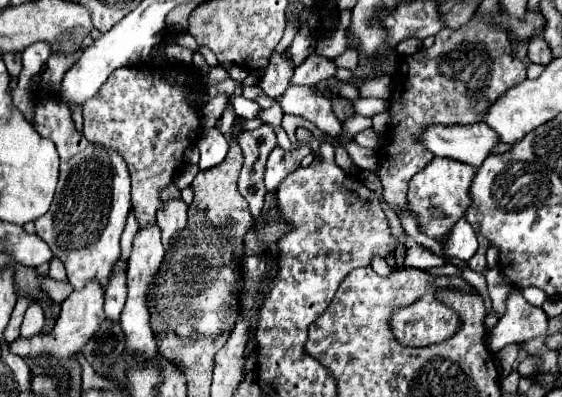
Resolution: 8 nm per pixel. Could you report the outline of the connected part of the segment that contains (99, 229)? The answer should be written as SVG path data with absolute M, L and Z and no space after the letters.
M54 96L36 98L36 118L34 118L36 130L44 138L50 138L60 154L60 180L56 186L56 194L50 210L34 222L36 234L50 246L52 254L64 262L68 272L68 282L74 286L74 290L82 290L88 282L98 282L102 290L106 290L114 264L120 258L120 236L124 232L126 218L130 212L130 174L126 162L118 152L100 148L88 142L80 132L76 132L68 106L56 100L58 98Z

